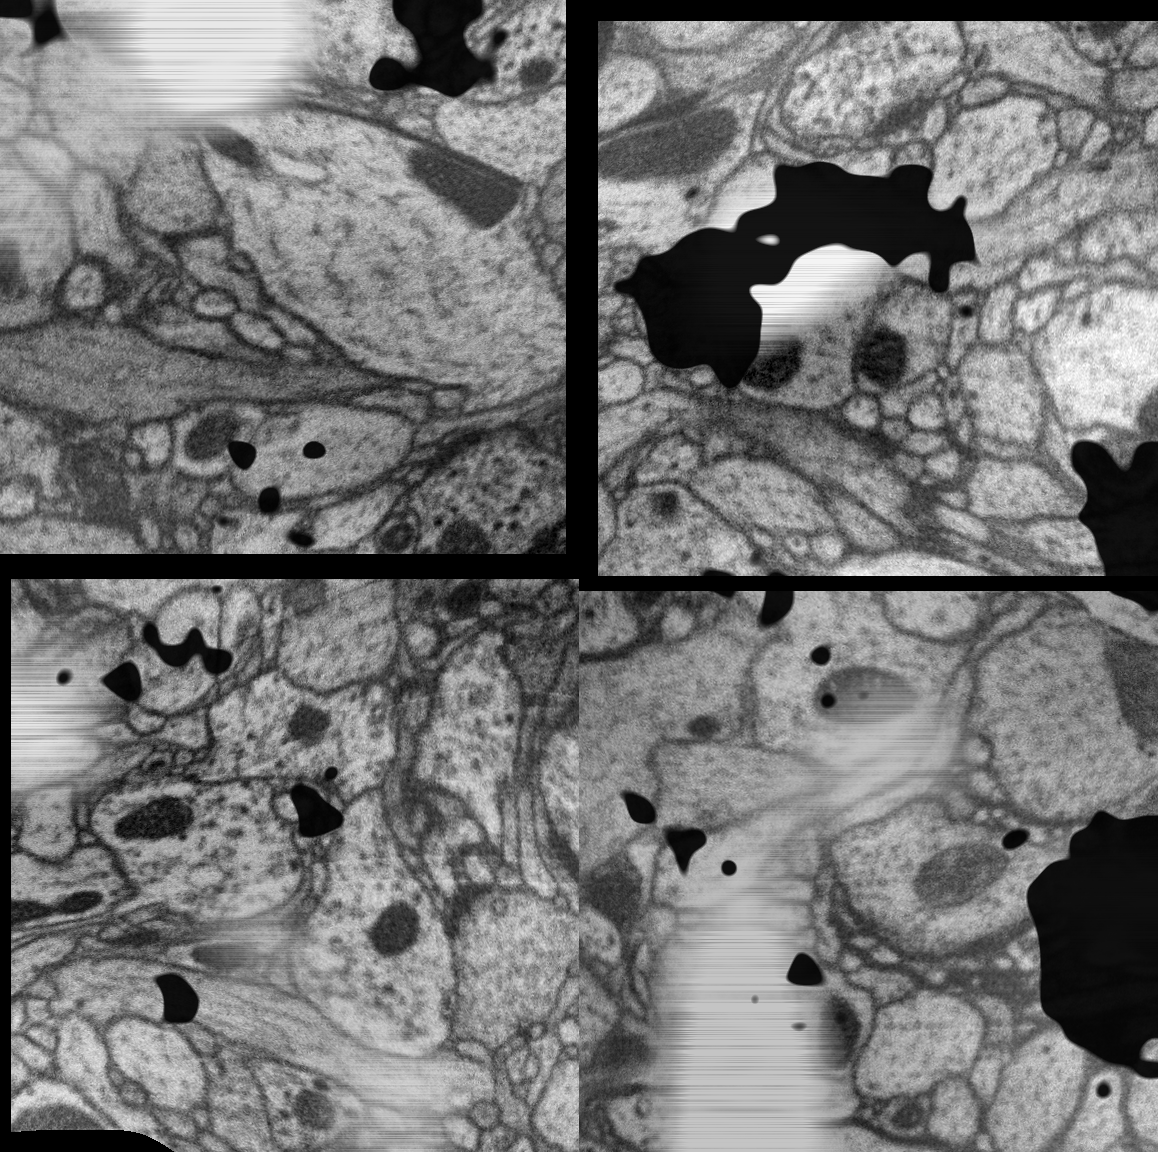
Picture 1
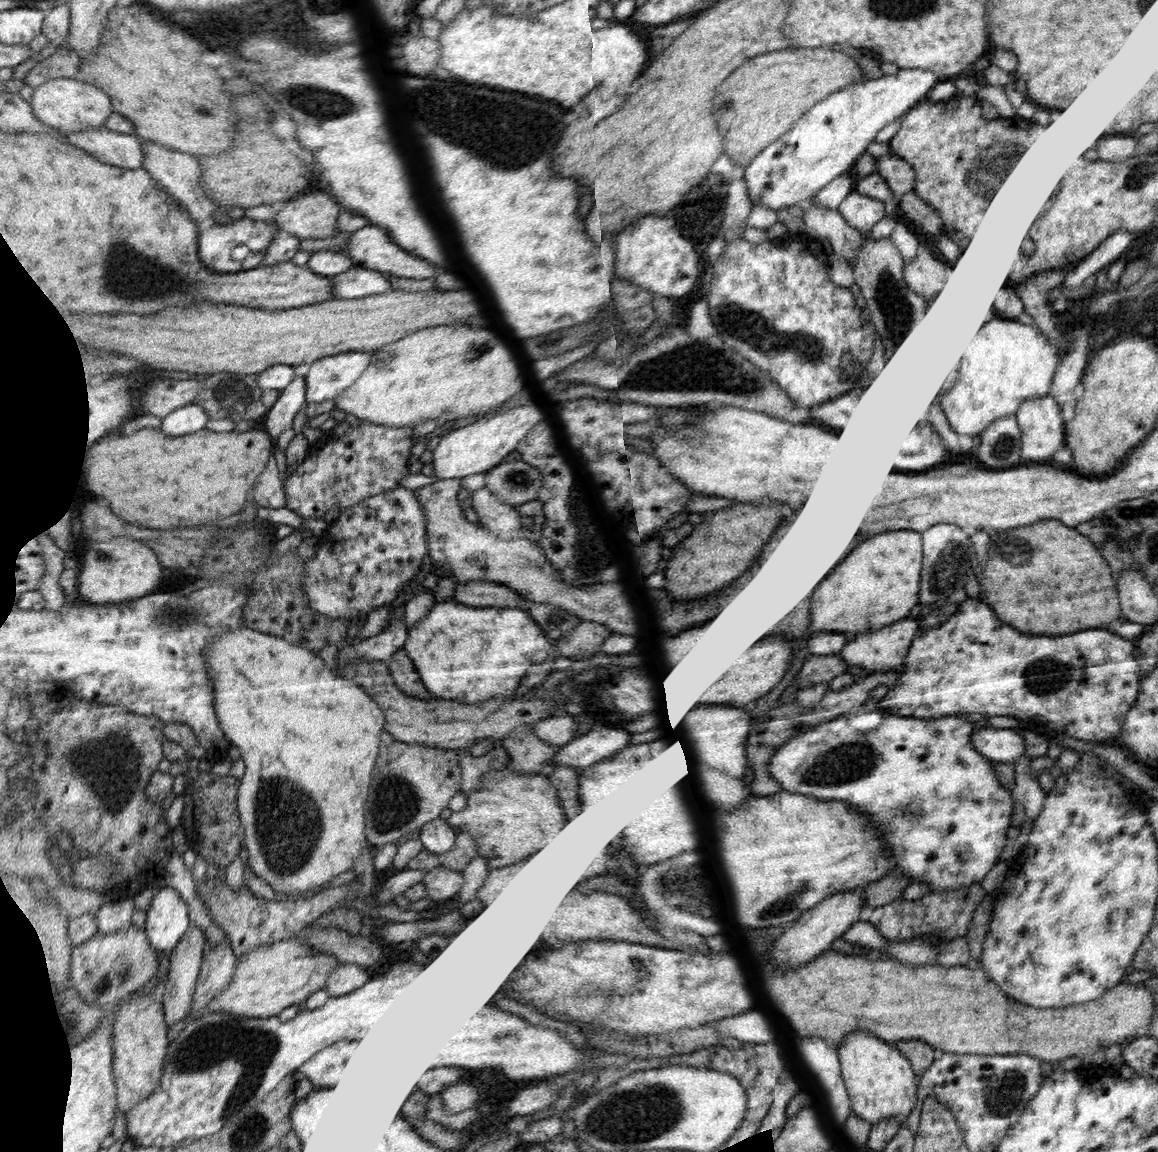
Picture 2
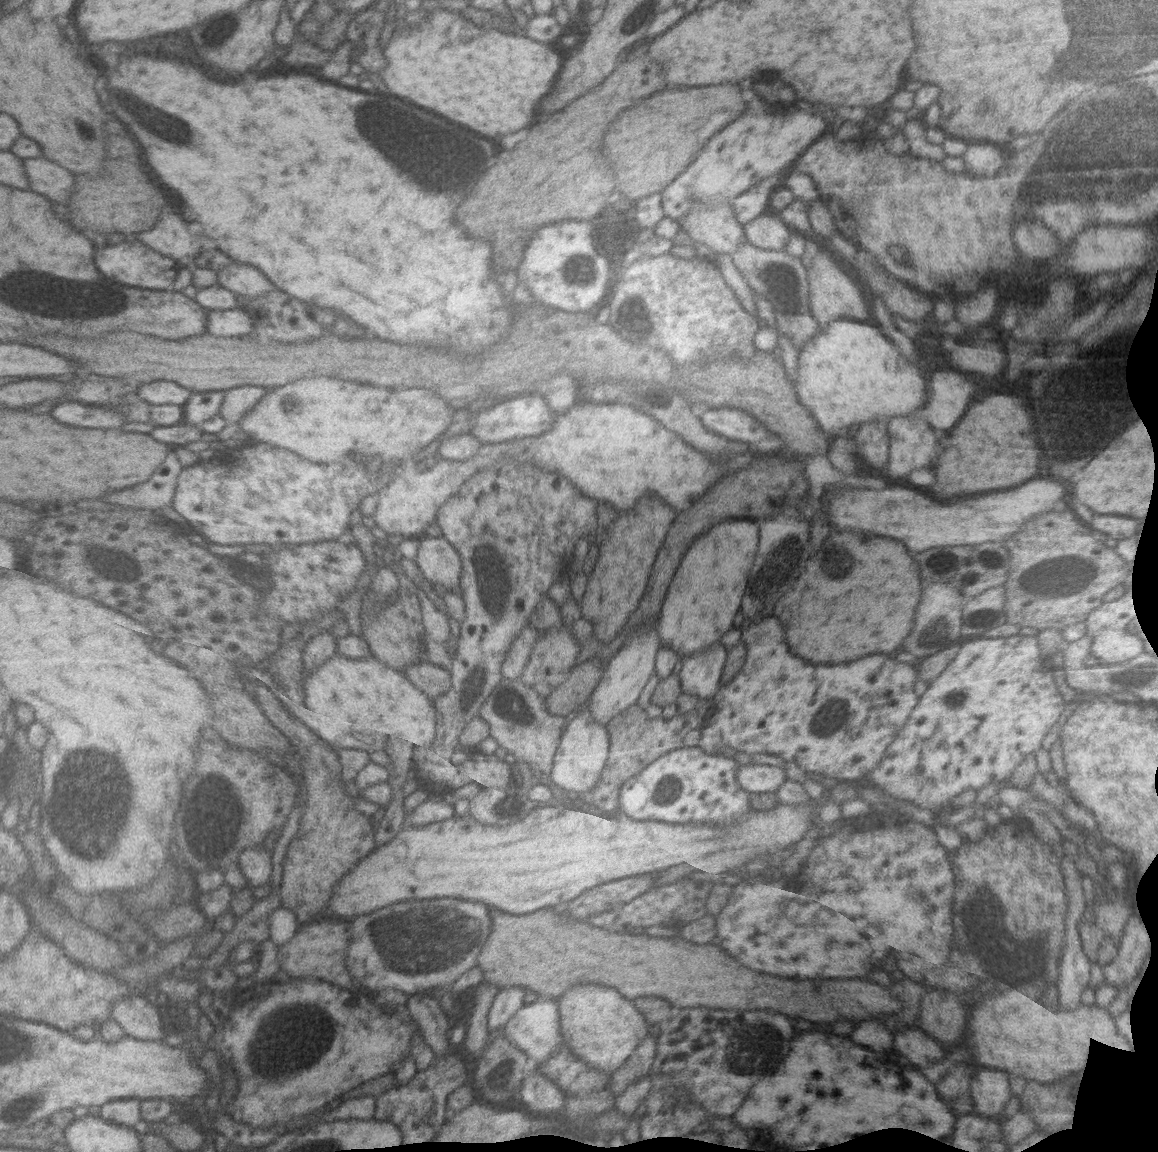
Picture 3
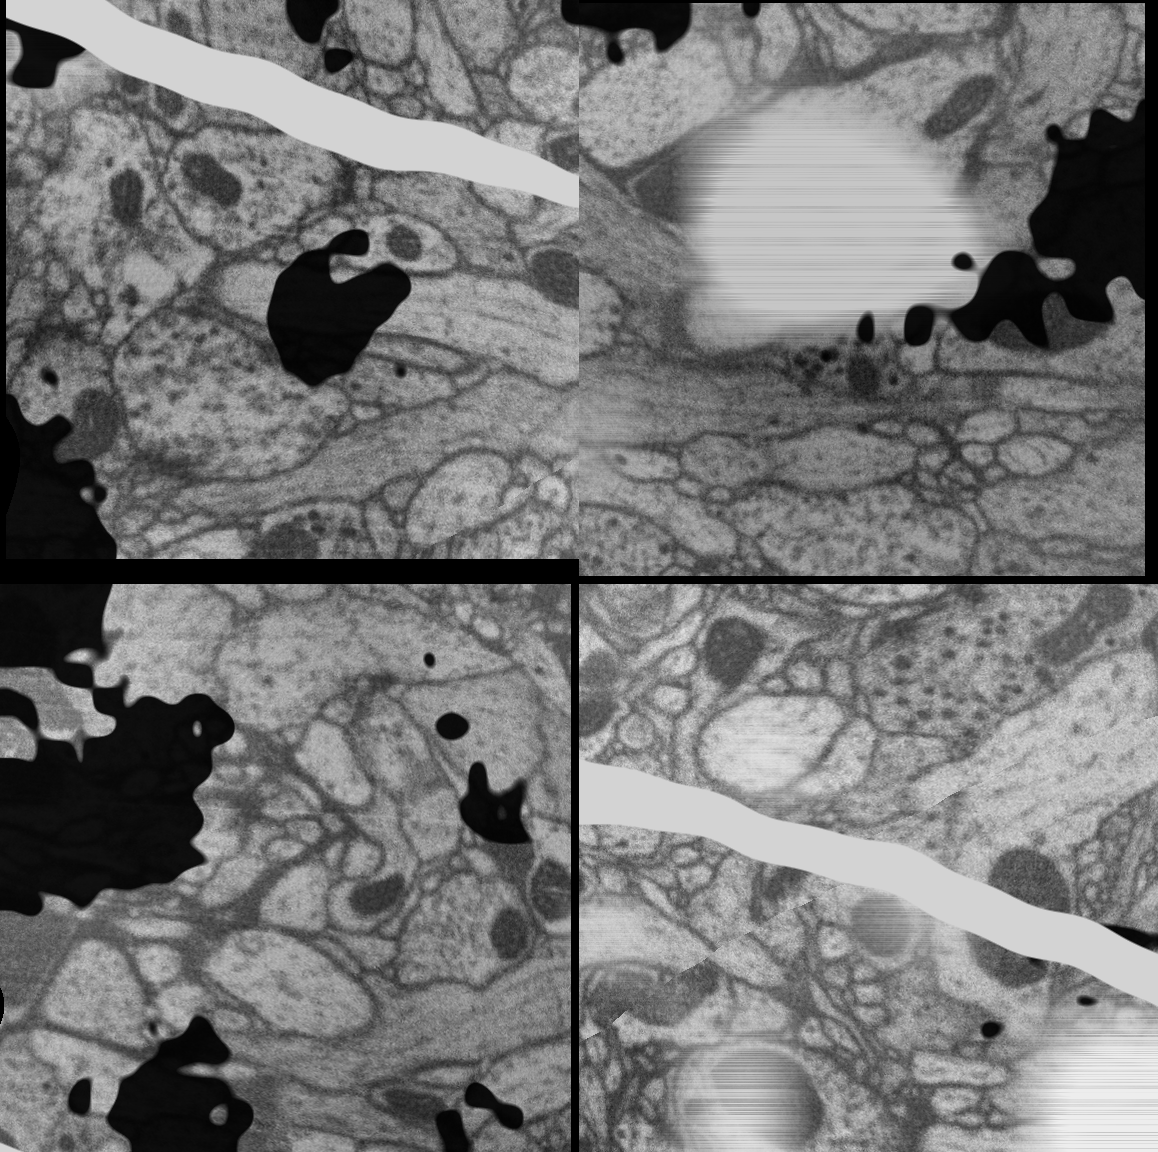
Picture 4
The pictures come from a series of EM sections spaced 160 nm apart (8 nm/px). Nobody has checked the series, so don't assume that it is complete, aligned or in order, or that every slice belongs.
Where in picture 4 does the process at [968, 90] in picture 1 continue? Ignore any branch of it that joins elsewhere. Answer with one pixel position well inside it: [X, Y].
[672, 699]

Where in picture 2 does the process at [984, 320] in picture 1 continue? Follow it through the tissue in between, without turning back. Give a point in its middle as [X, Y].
[528, 751]

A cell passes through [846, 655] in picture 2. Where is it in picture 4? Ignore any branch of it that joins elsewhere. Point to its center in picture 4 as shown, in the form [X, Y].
[386, 83]

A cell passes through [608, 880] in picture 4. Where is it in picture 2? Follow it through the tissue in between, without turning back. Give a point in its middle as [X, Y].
[583, 752]

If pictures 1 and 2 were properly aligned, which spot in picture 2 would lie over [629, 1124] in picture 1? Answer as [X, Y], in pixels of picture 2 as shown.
[682, 446]

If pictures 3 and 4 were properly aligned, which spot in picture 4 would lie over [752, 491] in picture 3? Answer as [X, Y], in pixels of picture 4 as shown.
[381, 1127]

